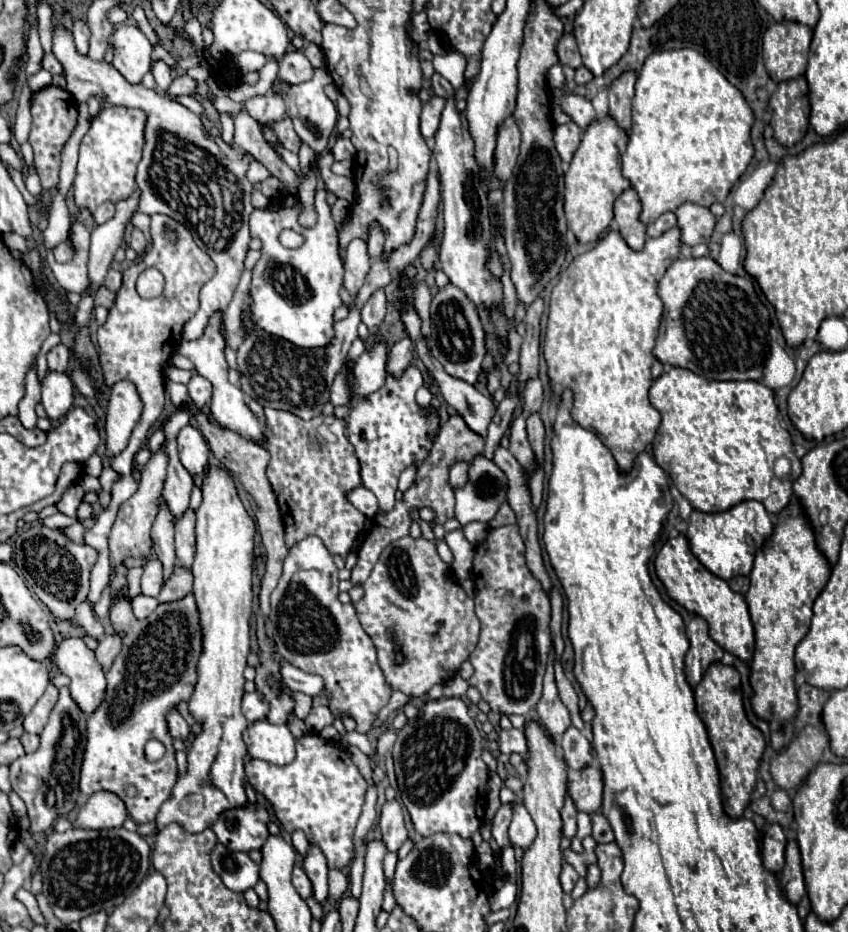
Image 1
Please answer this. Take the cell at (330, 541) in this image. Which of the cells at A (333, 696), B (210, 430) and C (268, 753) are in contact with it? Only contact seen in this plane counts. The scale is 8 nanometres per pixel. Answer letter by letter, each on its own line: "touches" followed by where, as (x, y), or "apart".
A: touches (316, 536)
B: touches (275, 495)
C: apart

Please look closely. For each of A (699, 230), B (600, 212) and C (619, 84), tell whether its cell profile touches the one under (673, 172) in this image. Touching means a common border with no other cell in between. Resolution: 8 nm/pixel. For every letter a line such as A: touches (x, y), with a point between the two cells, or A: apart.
A: touches (693, 202)
B: touches (621, 161)
C: touches (632, 101)

